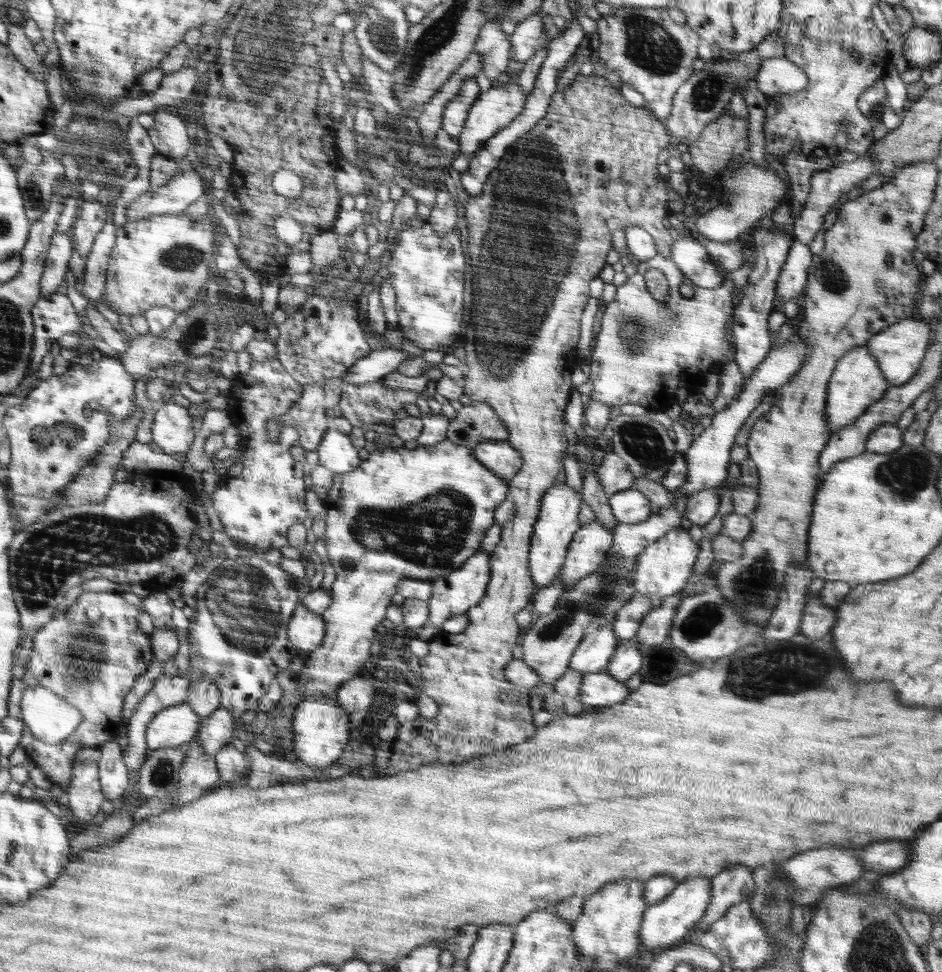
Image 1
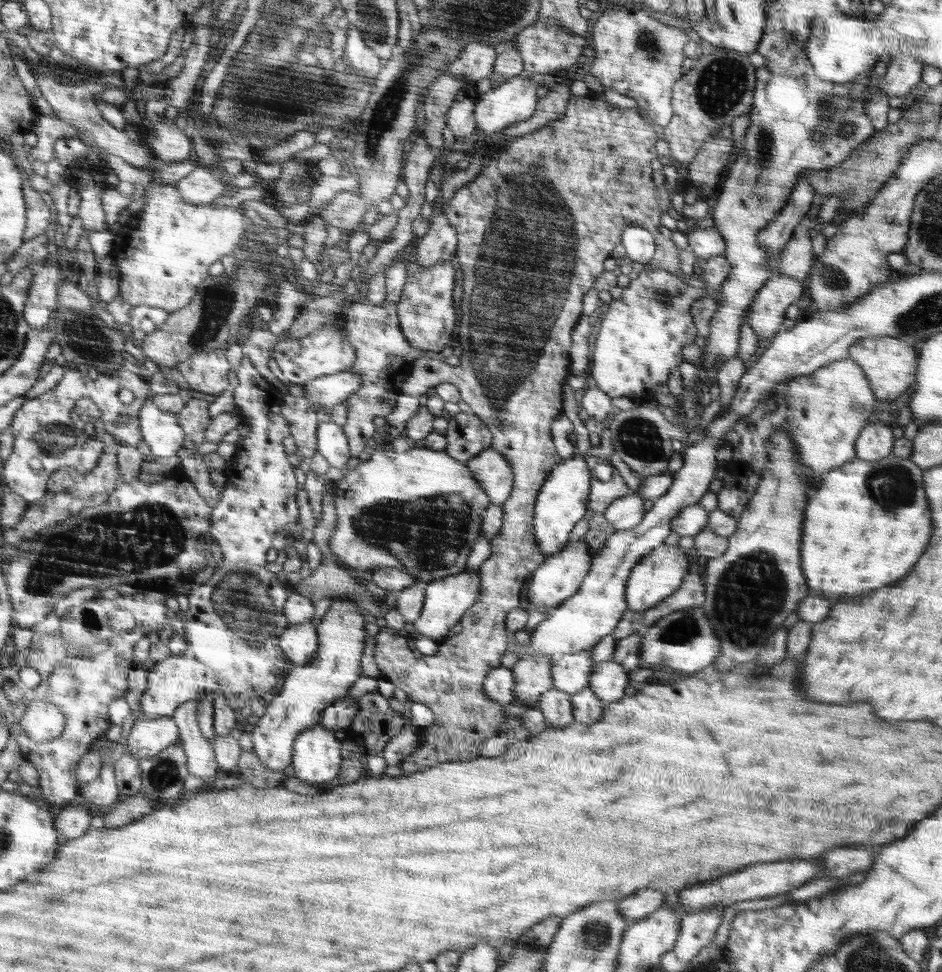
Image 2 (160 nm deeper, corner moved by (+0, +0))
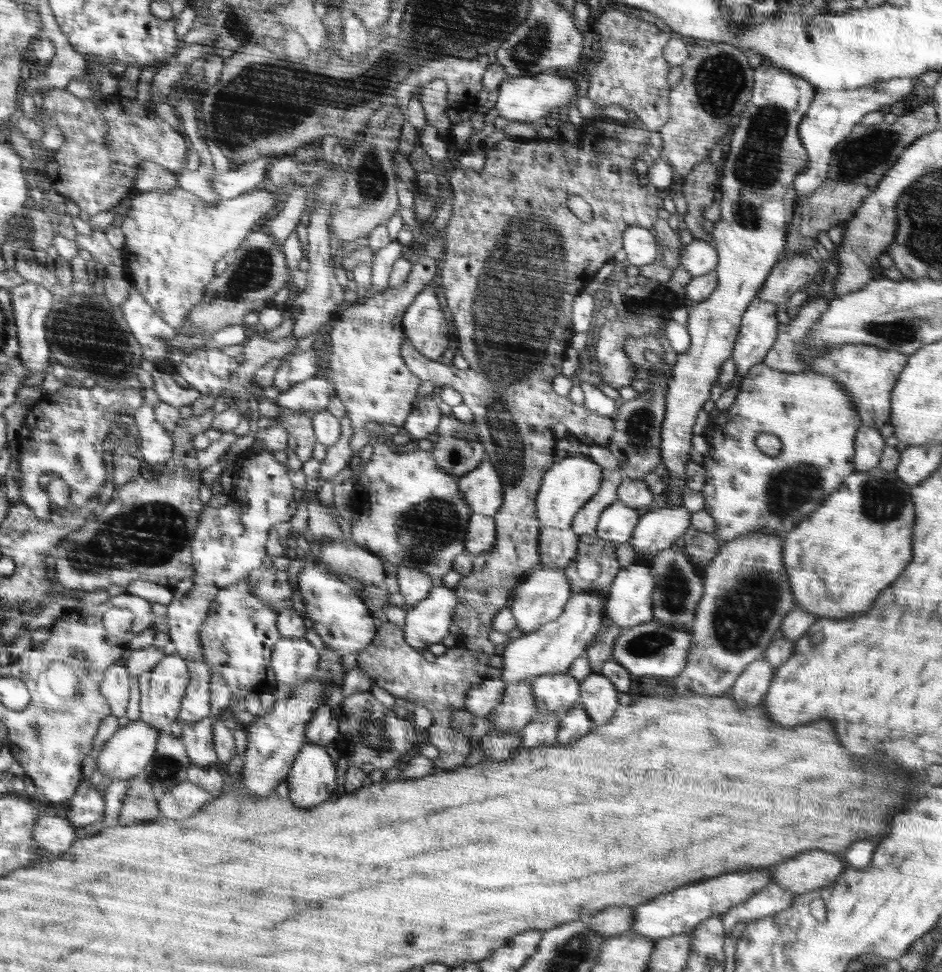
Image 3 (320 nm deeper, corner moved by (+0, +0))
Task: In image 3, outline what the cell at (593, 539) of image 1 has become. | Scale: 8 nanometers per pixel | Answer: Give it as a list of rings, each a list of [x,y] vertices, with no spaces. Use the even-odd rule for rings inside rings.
[[[536,569],[518,584],[510,599],[510,611],[518,621],[518,628],[523,635],[532,633],[541,625],[552,622],[562,614],[570,599],[570,581],[564,569]]]

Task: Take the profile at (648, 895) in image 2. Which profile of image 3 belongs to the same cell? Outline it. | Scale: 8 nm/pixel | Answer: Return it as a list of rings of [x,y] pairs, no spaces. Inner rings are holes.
[[[610,906],[589,917],[587,924],[598,936],[616,936],[626,932],[633,921],[634,906]]]

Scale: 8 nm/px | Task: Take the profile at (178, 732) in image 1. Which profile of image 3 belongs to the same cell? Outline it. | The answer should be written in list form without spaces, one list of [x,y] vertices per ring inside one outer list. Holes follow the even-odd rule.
[[[142,720],[130,721],[126,726],[120,727],[113,736],[104,743],[96,756],[96,766],[99,773],[114,780],[132,778],[144,772],[150,759],[156,754],[157,740],[161,729],[154,728]]]

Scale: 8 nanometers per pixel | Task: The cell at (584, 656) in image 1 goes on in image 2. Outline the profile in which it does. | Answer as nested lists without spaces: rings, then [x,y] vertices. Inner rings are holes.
[[[586,649],[565,654],[555,660],[550,671],[552,686],[570,696],[589,686],[589,678],[594,670],[591,651]]]

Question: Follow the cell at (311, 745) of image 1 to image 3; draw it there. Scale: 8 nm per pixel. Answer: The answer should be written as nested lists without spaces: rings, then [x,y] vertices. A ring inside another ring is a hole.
[[[306,741],[288,774],[288,798],[296,808],[312,808],[336,790],[336,768],[321,744]]]

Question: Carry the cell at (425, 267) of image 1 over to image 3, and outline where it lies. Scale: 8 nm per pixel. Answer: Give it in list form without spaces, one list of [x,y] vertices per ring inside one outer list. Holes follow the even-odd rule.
[[[437,278],[415,299],[405,310],[401,324],[404,334],[409,338],[412,346],[426,358],[437,361],[448,348],[448,324],[440,304],[436,300],[434,287]]]

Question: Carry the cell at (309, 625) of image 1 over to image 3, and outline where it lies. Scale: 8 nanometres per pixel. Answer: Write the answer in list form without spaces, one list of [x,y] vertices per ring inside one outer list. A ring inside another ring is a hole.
[[[282,637],[272,651],[270,668],[279,684],[304,684],[317,674],[318,656],[321,654],[305,638]]]

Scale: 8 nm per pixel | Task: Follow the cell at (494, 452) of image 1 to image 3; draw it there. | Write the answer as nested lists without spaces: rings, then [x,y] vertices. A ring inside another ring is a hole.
[[[486,458],[459,478],[458,490],[472,513],[494,516],[503,503],[502,482]]]

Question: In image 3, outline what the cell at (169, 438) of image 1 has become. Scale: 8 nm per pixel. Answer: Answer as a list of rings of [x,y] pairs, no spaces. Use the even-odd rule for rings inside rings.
[[[142,404],[132,415],[138,427],[137,441],[143,462],[149,465],[167,463],[173,456],[173,437],[156,419],[156,408]]]

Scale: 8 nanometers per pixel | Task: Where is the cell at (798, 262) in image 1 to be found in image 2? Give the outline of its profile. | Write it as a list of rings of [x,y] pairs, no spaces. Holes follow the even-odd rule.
[[[776,274],[755,294],[749,306],[749,325],[760,340],[770,340],[783,329],[786,308],[796,303],[806,283],[785,274]]]

